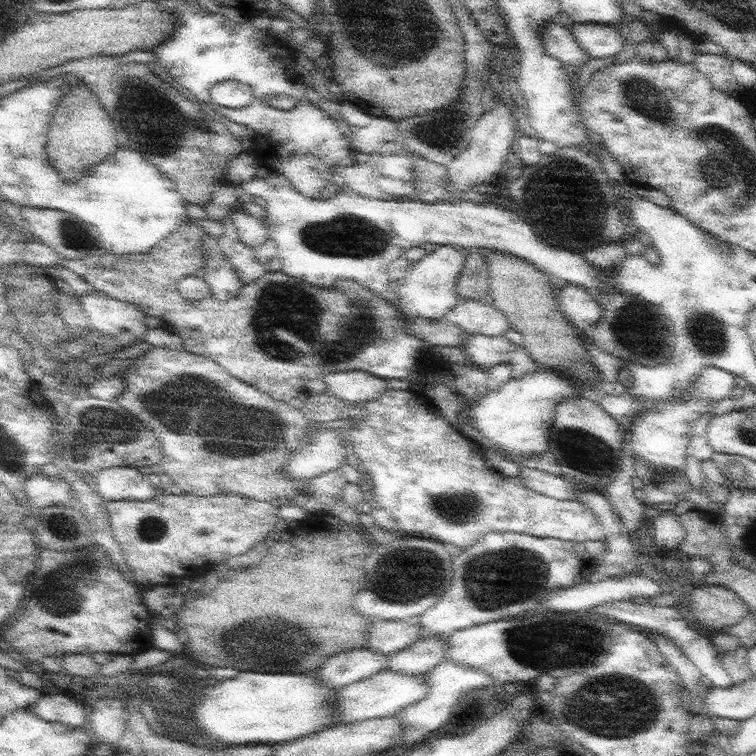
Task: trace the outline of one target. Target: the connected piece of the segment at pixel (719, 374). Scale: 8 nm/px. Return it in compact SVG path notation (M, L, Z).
M712 366L702 369L695 382L698 394L714 402L730 397L734 388L736 388L735 376L726 370Z

